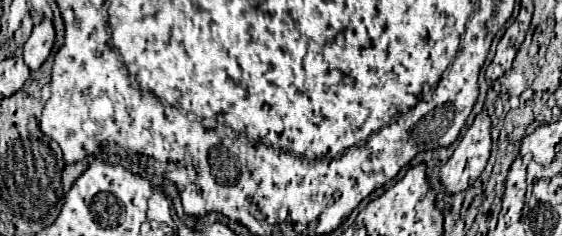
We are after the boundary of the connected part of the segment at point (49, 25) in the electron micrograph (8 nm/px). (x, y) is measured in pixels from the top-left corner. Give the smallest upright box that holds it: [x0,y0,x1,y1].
[23,17,55,69]

